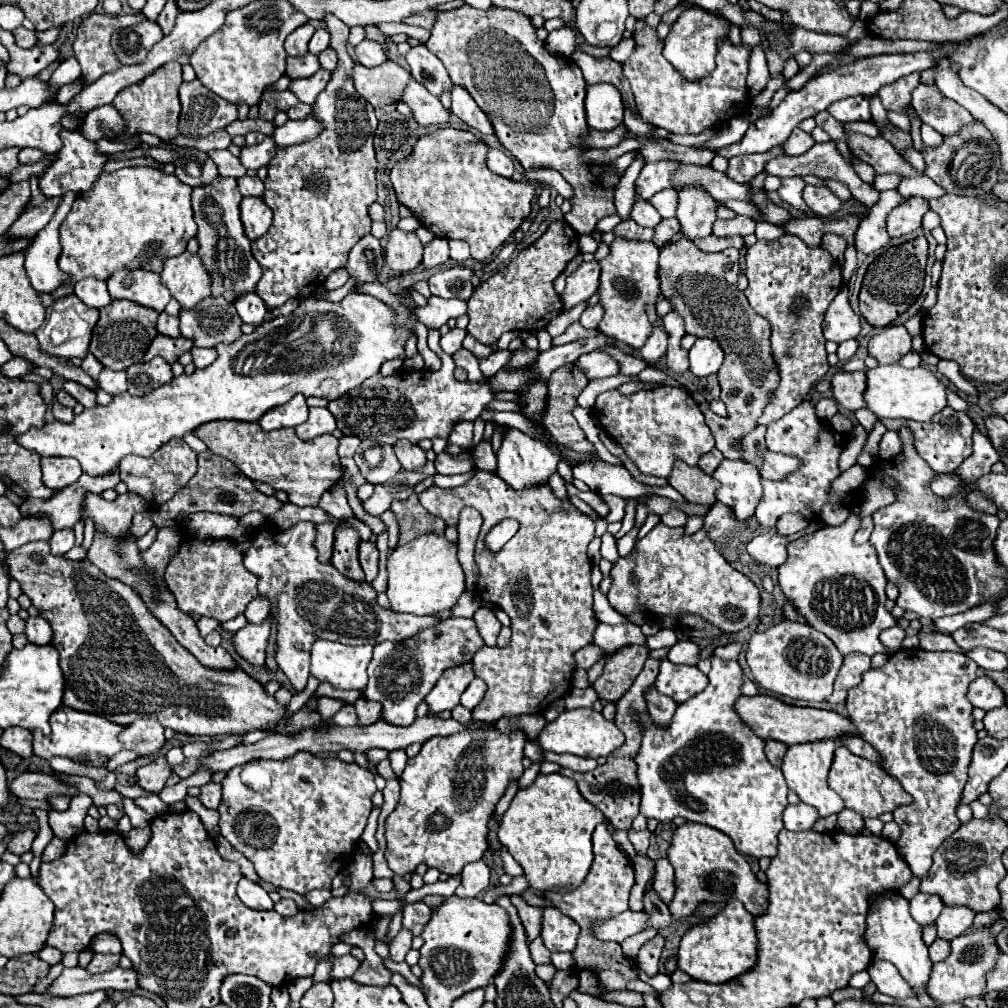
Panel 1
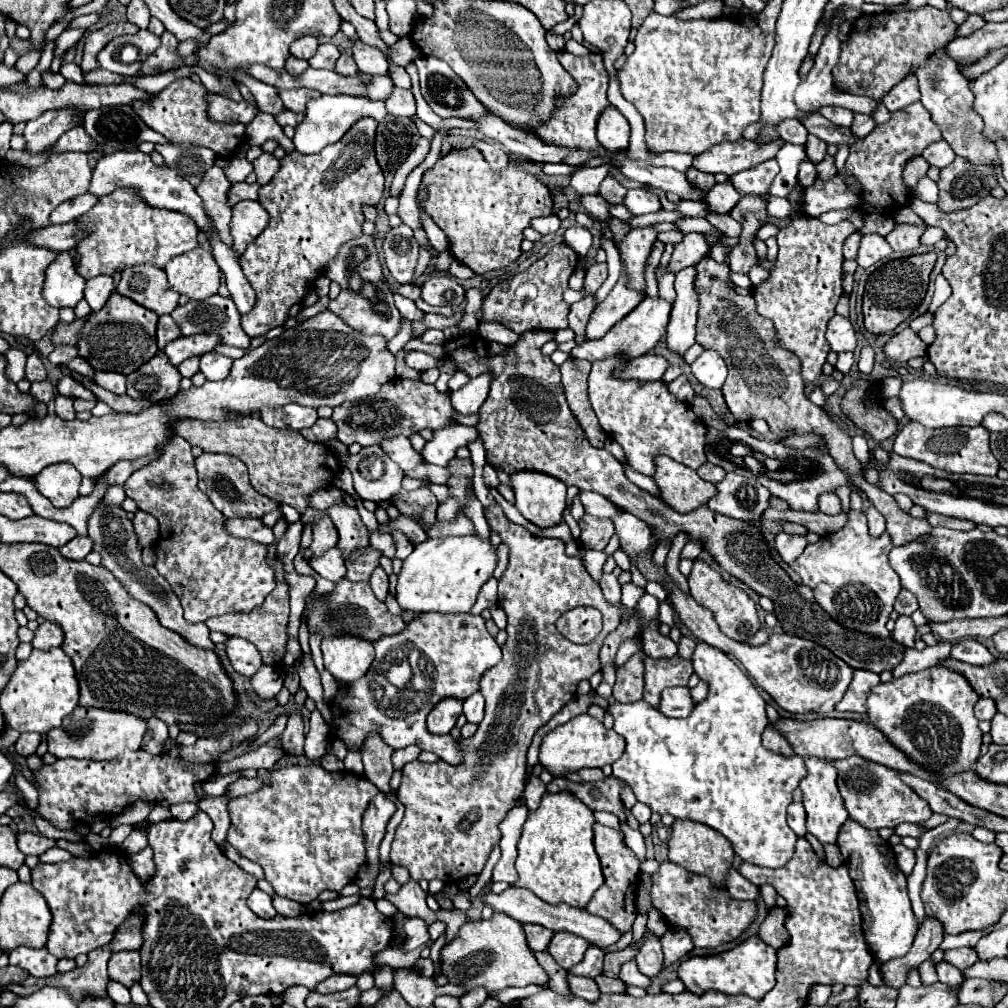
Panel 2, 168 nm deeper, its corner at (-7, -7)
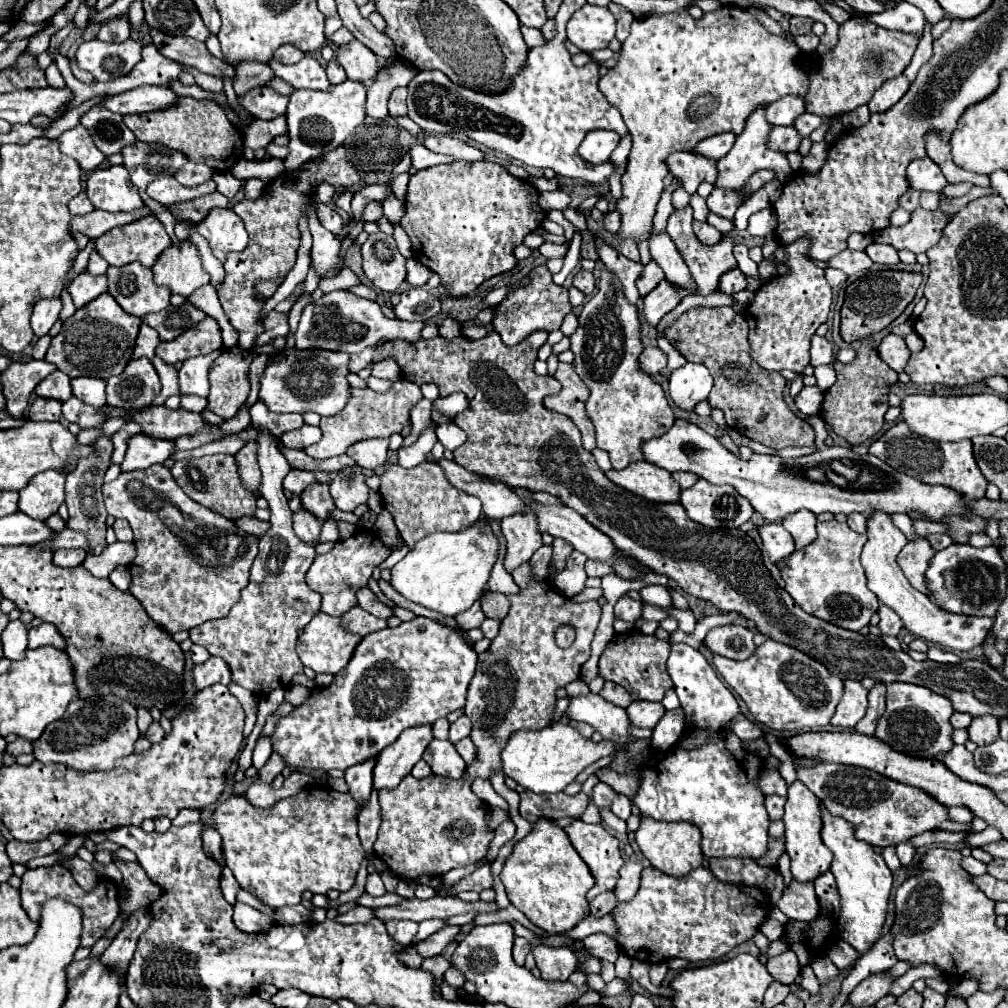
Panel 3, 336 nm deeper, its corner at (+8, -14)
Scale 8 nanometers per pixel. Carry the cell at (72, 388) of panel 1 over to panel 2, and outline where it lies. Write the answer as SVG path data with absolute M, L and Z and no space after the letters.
M65 374L59 382L57 382L57 392L63 394L63 396L69 396L69 398L83 398L83 400L95 400L93 392L87 390L83 384L79 384L79 380L75 380L73 376Z

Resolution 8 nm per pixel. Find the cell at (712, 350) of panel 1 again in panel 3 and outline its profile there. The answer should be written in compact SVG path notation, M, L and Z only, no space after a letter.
M686 363L670 375L670 399L680 407L692 411L694 405L708 397L712 389L712 375L706 365Z

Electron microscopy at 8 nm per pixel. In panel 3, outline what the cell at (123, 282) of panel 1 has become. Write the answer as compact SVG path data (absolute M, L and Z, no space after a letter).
M130 263L124 267L108 267L108 293L116 303L134 317L144 317L148 313L158 313L168 307L170 291L166 287L156 287L152 271L140 263Z

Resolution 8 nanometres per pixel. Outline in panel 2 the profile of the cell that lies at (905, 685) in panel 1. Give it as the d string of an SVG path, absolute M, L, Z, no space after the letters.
M933 666L875 686L867 698L867 714L871 724L911 760L933 772L951 776L969 770L979 758L983 734L973 714L977 700L979 696L971 692L969 682L959 672Z

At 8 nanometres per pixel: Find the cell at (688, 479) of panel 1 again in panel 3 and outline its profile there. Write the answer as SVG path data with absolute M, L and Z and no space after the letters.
M646 461L630 463L622 471L612 469L610 473L606 473L606 477L614 481L616 485L648 501L656 501L656 503L678 503L680 501L682 489L672 479L672 475Z

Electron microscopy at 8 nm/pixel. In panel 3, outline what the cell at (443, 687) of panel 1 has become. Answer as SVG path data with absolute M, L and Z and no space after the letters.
M418 725L406 729L392 745L388 745L378 757L374 767L374 789L396 787L404 775L422 759L428 743L434 739L432 725Z

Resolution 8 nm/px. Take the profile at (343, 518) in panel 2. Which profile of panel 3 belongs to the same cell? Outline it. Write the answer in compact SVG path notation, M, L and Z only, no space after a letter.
M328 483L312 485L300 495L300 501L302 501L302 507L318 519L330 519L330 513L336 509L328 491Z

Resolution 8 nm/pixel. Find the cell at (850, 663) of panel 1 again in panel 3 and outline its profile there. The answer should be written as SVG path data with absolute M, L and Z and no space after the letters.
M844 681L844 697L840 699L830 723L852 729L866 715L866 695L868 691L862 687L860 681Z

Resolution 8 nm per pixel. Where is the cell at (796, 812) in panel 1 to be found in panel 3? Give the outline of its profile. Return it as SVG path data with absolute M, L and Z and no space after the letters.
M768 795L766 799L766 809L772 821L780 821L784 817L784 803L786 797L778 797L778 795Z

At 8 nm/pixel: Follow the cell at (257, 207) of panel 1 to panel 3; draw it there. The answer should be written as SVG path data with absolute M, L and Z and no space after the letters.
M212 209L198 227L220 261L224 261L230 251L242 251L248 243L244 221L232 209Z

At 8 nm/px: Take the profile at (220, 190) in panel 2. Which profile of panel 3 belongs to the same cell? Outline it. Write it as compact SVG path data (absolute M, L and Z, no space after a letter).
M186 163L178 173L176 173L176 179L184 185L184 187L198 187L202 185L204 181L208 181L212 177L212 167L206 167L206 165L198 165L198 163Z

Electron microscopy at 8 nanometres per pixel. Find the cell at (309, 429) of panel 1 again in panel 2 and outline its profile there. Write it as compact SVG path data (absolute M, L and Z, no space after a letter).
M319 418L311 428L303 428L299 430L299 434L303 438L307 438L309 442L325 442L325 440L331 440L337 432L337 426L331 418Z

